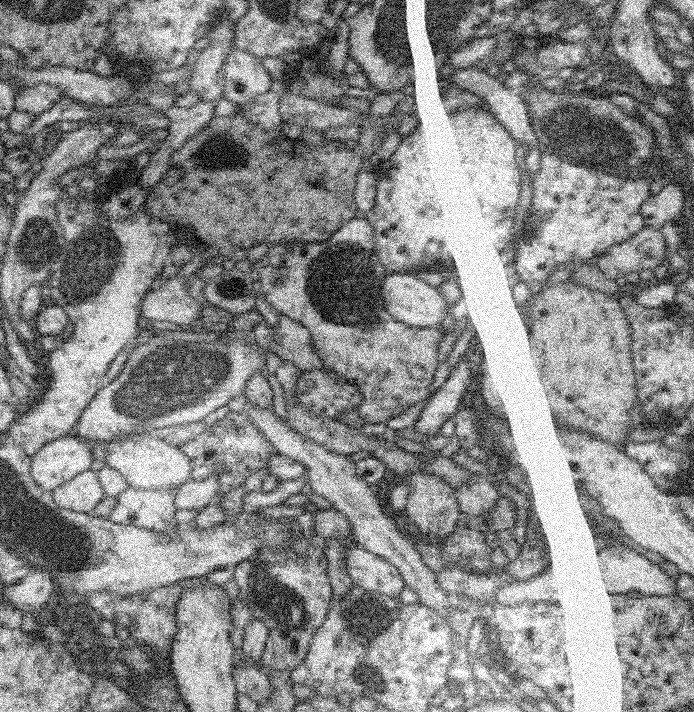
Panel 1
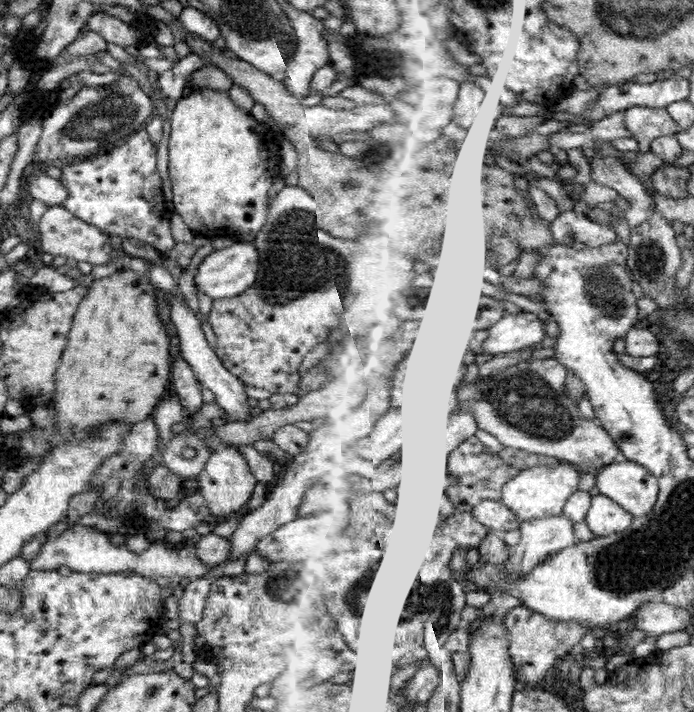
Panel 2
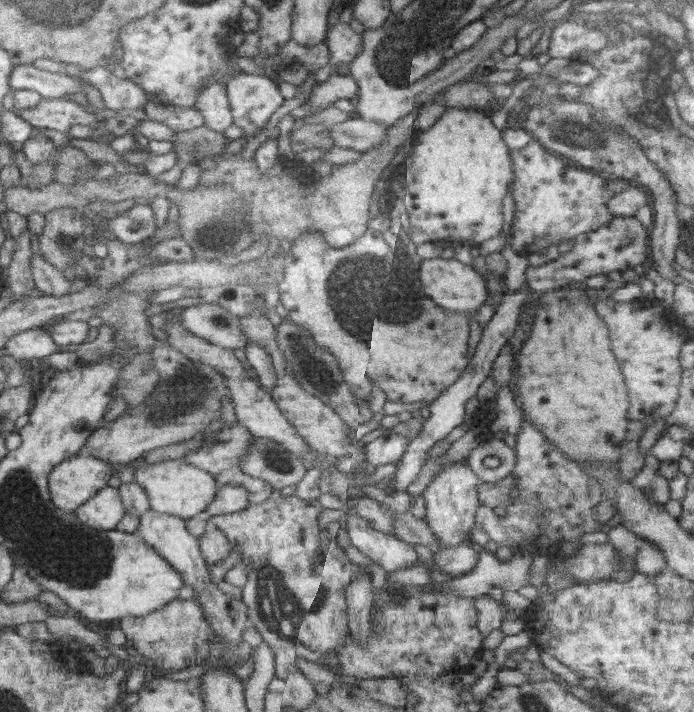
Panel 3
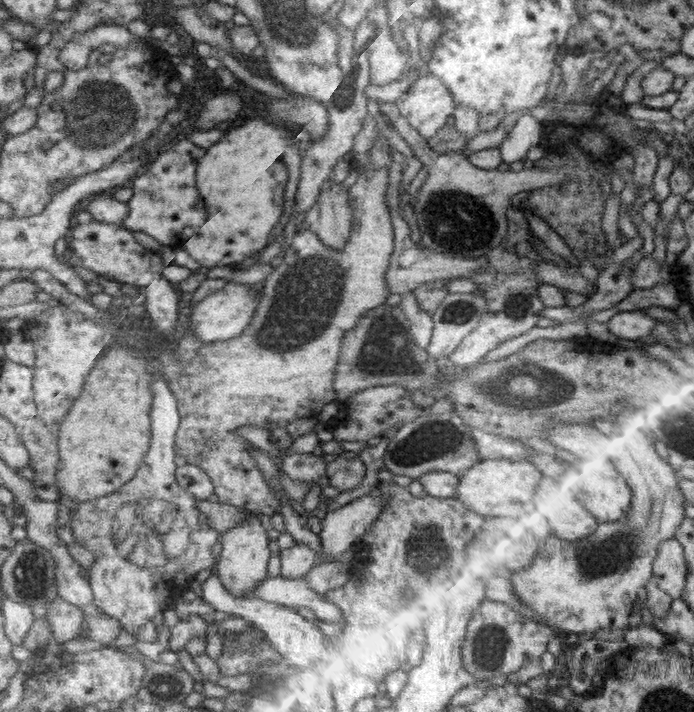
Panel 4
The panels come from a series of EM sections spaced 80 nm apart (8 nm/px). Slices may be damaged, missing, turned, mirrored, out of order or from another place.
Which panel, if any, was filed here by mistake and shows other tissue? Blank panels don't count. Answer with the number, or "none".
none

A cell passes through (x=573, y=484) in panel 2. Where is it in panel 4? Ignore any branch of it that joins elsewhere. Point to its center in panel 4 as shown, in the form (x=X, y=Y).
(x=497, y=488)

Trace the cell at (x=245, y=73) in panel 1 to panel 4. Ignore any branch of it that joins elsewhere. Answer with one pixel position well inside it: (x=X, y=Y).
(x=425, y=106)

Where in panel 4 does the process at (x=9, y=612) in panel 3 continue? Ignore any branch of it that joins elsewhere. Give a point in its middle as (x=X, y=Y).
(x=680, y=624)

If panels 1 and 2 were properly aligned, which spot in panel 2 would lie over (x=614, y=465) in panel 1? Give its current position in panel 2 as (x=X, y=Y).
(x=78, y=442)

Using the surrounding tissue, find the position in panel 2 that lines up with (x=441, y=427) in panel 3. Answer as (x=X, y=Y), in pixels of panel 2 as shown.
(x=239, y=417)

